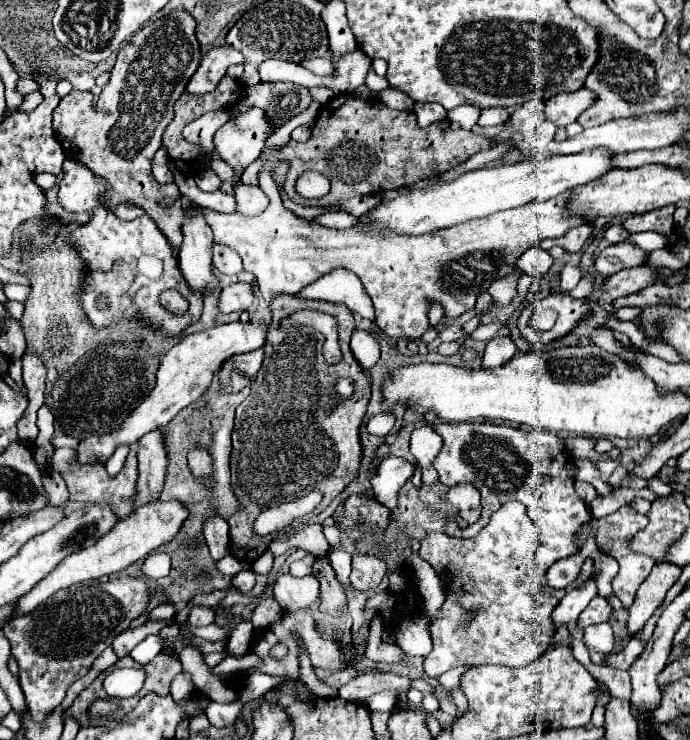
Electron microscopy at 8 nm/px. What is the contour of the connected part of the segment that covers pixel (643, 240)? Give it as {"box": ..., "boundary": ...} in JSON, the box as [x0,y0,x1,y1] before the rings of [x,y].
{"box":[627,231,667,252],"boundary":[[[653,231],[632,233],[629,238],[627,238],[627,242],[631,242],[631,244],[635,244],[635,246],[639,246],[641,250],[645,250],[645,252],[653,252],[653,250],[662,249],[665,244],[667,244],[667,238],[665,236],[661,236],[660,233]]]}

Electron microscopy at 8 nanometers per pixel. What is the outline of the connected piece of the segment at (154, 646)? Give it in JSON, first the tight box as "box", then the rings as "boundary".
{"box":[129,636,163,666],"boundary":[[[147,636],[143,642],[139,642],[139,644],[129,652],[129,656],[131,656],[137,664],[145,666],[145,664],[149,664],[149,662],[161,652],[161,648],[163,648],[163,640],[161,640],[159,636]]]}

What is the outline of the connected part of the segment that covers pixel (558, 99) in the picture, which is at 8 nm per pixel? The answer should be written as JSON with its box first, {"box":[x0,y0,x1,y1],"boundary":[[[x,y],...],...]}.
{"box":[545,88,595,126],"boundary":[[[579,88],[575,92],[563,92],[545,102],[545,116],[555,126],[567,126],[577,120],[577,116],[595,102],[595,94]]]}

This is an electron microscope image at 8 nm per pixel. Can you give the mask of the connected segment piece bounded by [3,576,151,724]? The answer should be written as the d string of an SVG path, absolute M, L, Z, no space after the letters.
M119 578L115 582L87 580L55 592L35 612L11 620L3 634L11 642L11 654L19 662L19 684L33 722L45 722L63 702L67 688L83 678L93 660L111 646L113 638L139 618L151 600L151 588L143 578Z

